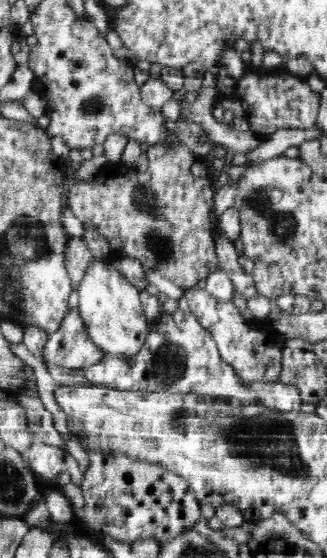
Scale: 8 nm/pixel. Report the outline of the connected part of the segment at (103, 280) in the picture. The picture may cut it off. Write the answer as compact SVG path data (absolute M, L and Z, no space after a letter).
M113 257L105 261L94 261L80 285L78 316L82 331L89 343L101 352L102 359L117 359L128 363L135 360L149 337L151 321L143 311L139 290L131 281L121 276L111 264Z

